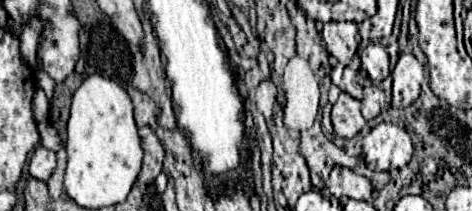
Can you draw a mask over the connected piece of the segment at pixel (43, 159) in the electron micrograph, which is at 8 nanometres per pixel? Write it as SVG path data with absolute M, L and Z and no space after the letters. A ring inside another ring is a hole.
M38 146L30 158L30 166L28 166L30 176L46 182L50 178L50 174L54 172L54 168L56 168L56 154L52 150Z

